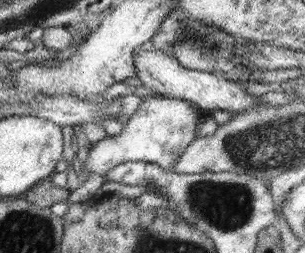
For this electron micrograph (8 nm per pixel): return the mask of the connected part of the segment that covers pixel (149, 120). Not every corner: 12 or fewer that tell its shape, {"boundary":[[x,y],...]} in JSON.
{"boundary":[[144,98],[89,149],[80,181],[123,162],[174,172],[196,138],[190,101]]}

